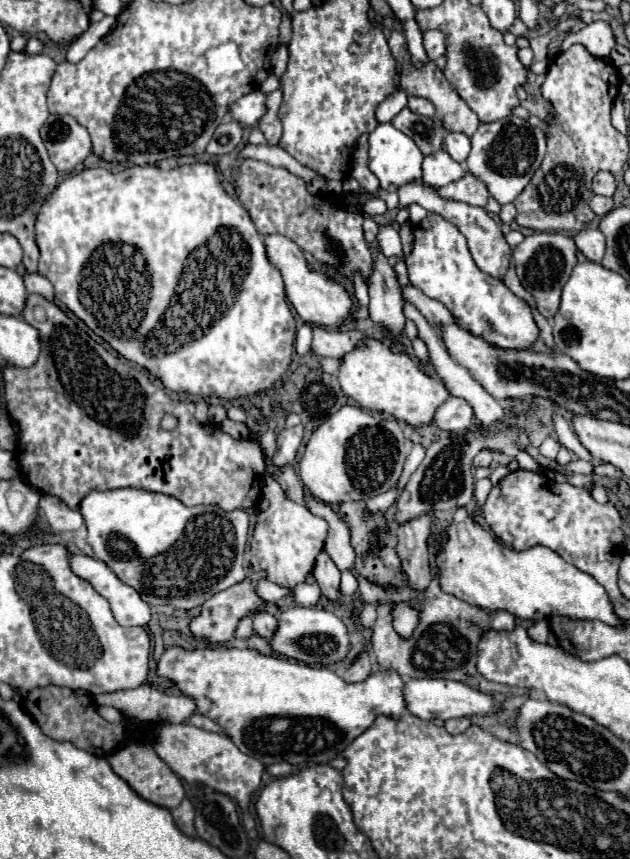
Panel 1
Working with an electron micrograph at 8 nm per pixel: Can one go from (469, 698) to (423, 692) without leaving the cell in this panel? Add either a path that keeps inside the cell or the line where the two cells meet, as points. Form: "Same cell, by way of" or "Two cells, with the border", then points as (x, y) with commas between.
Same cell, by way of (446, 693)

